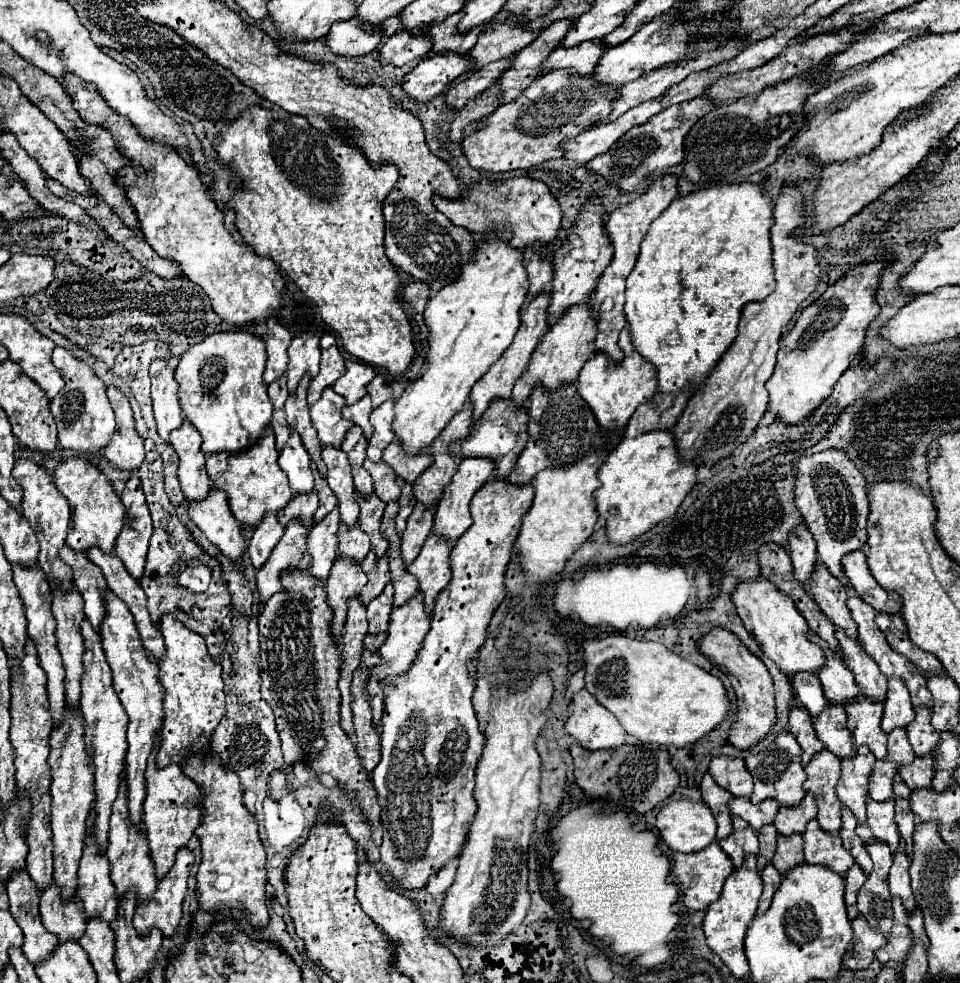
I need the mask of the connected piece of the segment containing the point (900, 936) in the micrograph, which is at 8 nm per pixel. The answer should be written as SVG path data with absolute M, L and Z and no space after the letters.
M893 897L893 917L895 917L893 919L895 925L891 929L891 935L887 937L887 945L875 953L875 957L879 959L881 965L887 965L889 961L905 963L905 959L909 955L909 949L913 945L911 929L907 927L909 915L907 915L907 909L903 907L899 897Z

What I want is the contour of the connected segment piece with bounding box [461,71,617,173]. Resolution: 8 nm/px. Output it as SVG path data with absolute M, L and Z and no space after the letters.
M551 71L537 77L515 101L499 105L485 125L467 129L461 143L463 155L473 169L493 173L529 169L543 161L563 157L561 143L607 117L615 97L617 87L595 85L587 77L575 77L573 71Z

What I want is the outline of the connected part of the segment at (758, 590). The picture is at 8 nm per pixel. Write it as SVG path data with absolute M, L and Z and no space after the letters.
M757 579L757 581L745 581L737 585L737 589L731 595L737 613L745 625L745 629L753 635L753 639L759 643L761 651L773 659L773 663L785 673L787 677L795 677L797 673L813 673L817 675L821 667L825 665L825 653L823 649L809 641L809 627L805 617L795 609L795 603L779 593L771 581Z

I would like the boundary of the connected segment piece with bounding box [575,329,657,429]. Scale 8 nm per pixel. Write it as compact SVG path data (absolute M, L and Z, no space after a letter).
M623 329L619 335L619 347L625 353L625 359L617 365L613 365L611 359L607 359L605 355L597 353L593 355L581 369L579 379L577 379L577 393L583 397L583 401L593 409L593 415L597 417L597 423L603 429L623 429L627 425L627 421L631 419L631 415L635 413L635 409L649 401L649 397L653 397L653 393L657 391L657 371L655 367L645 361L633 347L631 339L629 339L629 329Z

